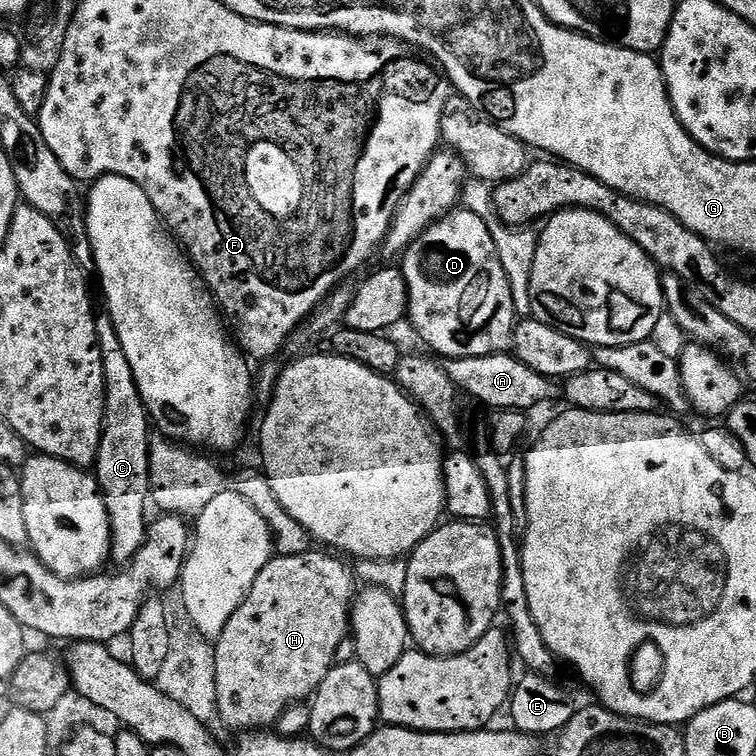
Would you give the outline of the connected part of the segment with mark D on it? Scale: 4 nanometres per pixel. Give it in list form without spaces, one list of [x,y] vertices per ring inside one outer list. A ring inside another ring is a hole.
[[[463,206],[457,207],[432,221],[424,232],[415,236],[412,243],[404,249],[402,259],[404,282],[408,287],[407,319],[412,319],[413,330],[433,348],[431,351],[437,357],[474,358],[511,349],[512,332],[518,323],[518,313],[506,270],[502,270],[502,262],[496,257],[492,229],[485,217],[469,212]]]

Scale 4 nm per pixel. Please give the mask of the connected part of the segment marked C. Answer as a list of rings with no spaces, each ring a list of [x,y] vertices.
[[[106,310],[96,312],[96,333],[98,346],[102,350],[106,402],[94,475],[106,502],[106,514],[110,518],[111,559],[117,560],[117,565],[123,566],[132,561],[134,554],[144,544],[144,535],[148,532],[150,523],[150,509],[145,505],[146,496],[150,492],[148,474],[150,421],[138,386],[134,382],[134,370],[130,370],[126,350],[122,350],[122,342],[118,342],[118,330],[114,330],[114,322]]]

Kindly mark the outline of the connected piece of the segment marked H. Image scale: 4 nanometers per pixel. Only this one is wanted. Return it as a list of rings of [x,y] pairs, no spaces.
[[[328,550],[277,555],[260,571],[248,596],[234,610],[226,630],[214,641],[216,714],[219,723],[235,730],[268,730],[291,704],[304,702],[336,664],[338,642],[350,635],[352,601],[358,591],[353,569]]]

